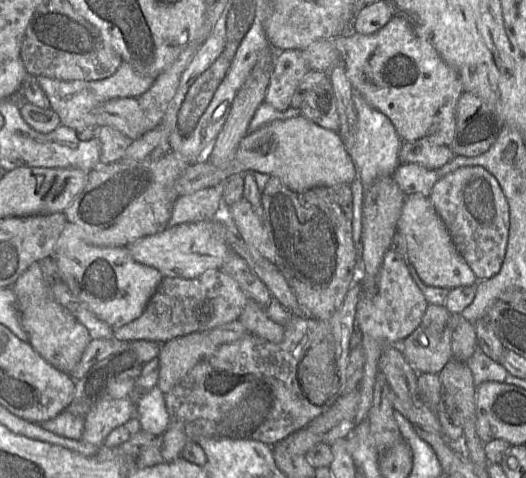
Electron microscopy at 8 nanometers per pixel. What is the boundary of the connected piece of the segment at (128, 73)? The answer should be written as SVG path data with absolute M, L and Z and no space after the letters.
M123 62L115 73L108 78L94 81L63 81L49 77L37 77L37 81L46 95L50 108L55 111L63 126L81 133L87 128L97 128L93 110L100 104L114 98L140 97L156 78L137 73L131 65Z

